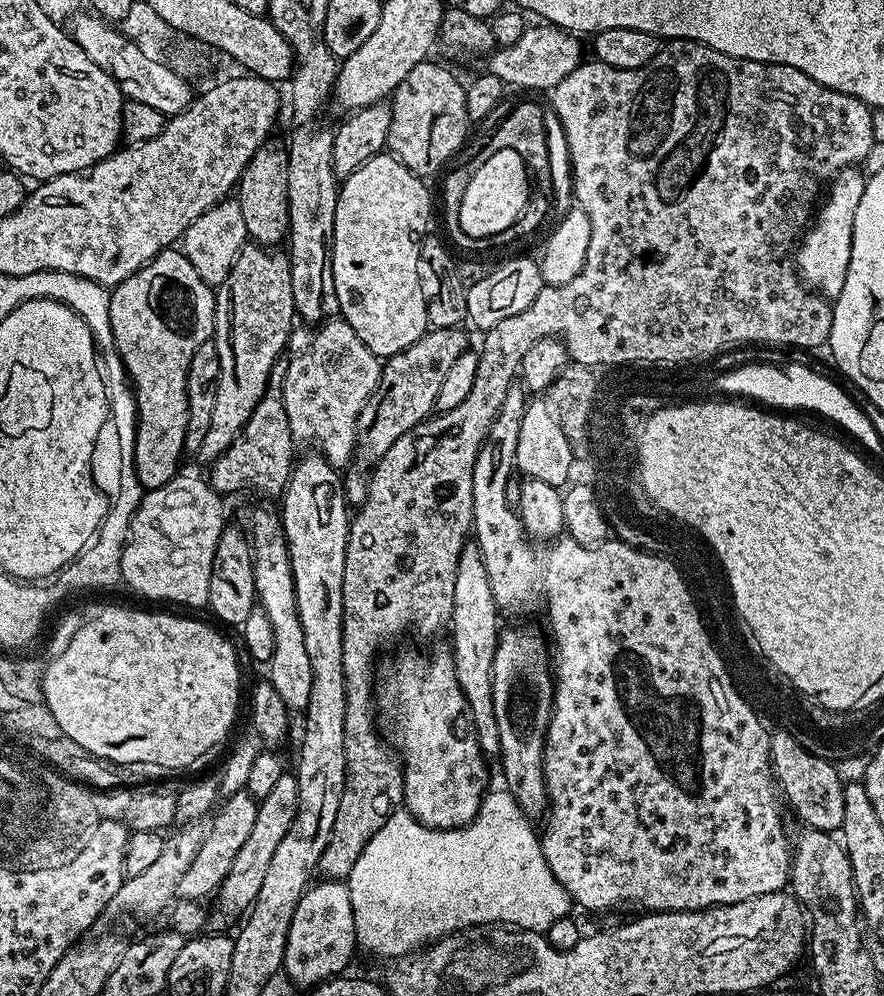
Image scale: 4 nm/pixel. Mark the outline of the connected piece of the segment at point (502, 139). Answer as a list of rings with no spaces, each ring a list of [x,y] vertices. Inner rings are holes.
[[[528,100],[525,104],[520,104],[496,129],[492,132],[492,137],[469,158],[465,164],[460,164],[457,168],[449,167],[443,173],[444,189],[440,196],[444,199],[444,210],[449,217],[455,218],[458,210],[462,206],[462,194],[466,194],[466,186],[470,186],[470,178],[474,178],[474,173],[482,167],[482,162],[489,160],[498,150],[514,150],[524,160],[528,167],[531,179],[541,188],[545,194],[551,193],[551,174],[550,174],[550,154],[547,153],[547,132],[546,122],[544,121],[543,107],[539,107],[534,101]],[[449,171],[449,172],[448,172]],[[448,172],[448,173],[447,173]]]

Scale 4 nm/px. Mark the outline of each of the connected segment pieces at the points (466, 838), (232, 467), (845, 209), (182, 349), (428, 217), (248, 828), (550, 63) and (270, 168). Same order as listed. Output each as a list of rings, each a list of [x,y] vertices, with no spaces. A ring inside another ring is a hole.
[[[506,790],[489,791],[480,803],[480,809],[470,824],[464,828],[428,828],[420,823],[407,810],[393,811],[392,815],[370,838],[366,850],[362,850],[362,858],[354,862],[354,870],[348,875],[347,885],[350,890],[350,906],[354,906],[354,926],[356,927],[356,942],[361,949],[364,948],[372,956],[388,956],[387,958],[399,958],[415,952],[442,936],[449,936],[452,932],[460,932],[463,928],[472,928],[476,924],[494,924],[497,926],[515,926],[525,932],[539,932],[544,934],[548,927],[559,919],[567,917],[574,908],[574,901],[568,891],[554,878],[550,866],[546,866],[546,858],[540,849],[540,837],[537,829],[532,829],[533,821],[524,815],[518,806],[518,802]]]
[[[282,355],[274,362],[270,370],[270,378],[258,406],[254,406],[254,414],[250,414],[250,422],[242,426],[238,438],[230,442],[226,454],[222,454],[211,465],[206,479],[209,486],[218,493],[229,494],[235,488],[245,484],[248,488],[257,488],[264,496],[283,497],[292,477],[292,469],[298,459],[298,441],[292,436],[290,418],[286,418],[286,402],[282,398],[284,379],[286,378],[287,355]]]
[[[852,166],[845,168],[827,189],[795,253],[794,259],[800,279],[808,285],[809,289],[819,292],[825,298],[839,296],[846,282],[854,234],[854,216],[858,214],[858,202],[862,202],[865,183],[865,173],[860,173],[860,170]]]
[[[162,251],[149,264],[111,289],[110,326],[116,343],[115,355],[127,370],[132,392],[136,396],[136,449],[130,453],[131,463],[135,467],[138,482],[146,490],[166,486],[166,482],[170,482],[181,471],[180,459],[186,456],[186,374],[190,370],[190,358],[194,358],[194,350],[198,350],[202,342],[213,339],[216,331],[216,294],[213,285],[202,282],[198,270],[190,266],[190,258],[186,258],[183,251]]]
[[[381,154],[339,185],[332,235],[336,307],[354,334],[381,358],[414,346],[430,328],[417,271],[421,240],[432,220],[432,196],[424,184],[395,156]]]
[[[243,790],[227,797],[223,804],[215,813],[217,816],[212,822],[212,829],[207,829],[197,858],[191,863],[190,870],[177,888],[177,897],[181,901],[200,902],[203,901],[203,896],[208,896],[211,892],[213,895],[226,878],[226,874],[230,874],[230,866],[234,866],[238,850],[242,850],[246,838],[254,831],[254,820],[258,818],[258,801],[255,796],[250,796]]]
[[[536,22],[536,25],[525,27],[522,38],[505,48],[497,47],[487,57],[487,71],[493,72],[509,89],[529,88],[532,92],[544,92],[556,88],[566,74],[574,70],[585,59],[584,48],[580,45],[581,37],[555,24]]]
[[[269,138],[250,158],[238,181],[238,199],[242,206],[242,219],[246,222],[249,237],[261,246],[279,245],[288,235],[290,214],[286,194],[287,165],[288,150],[285,141]]]

